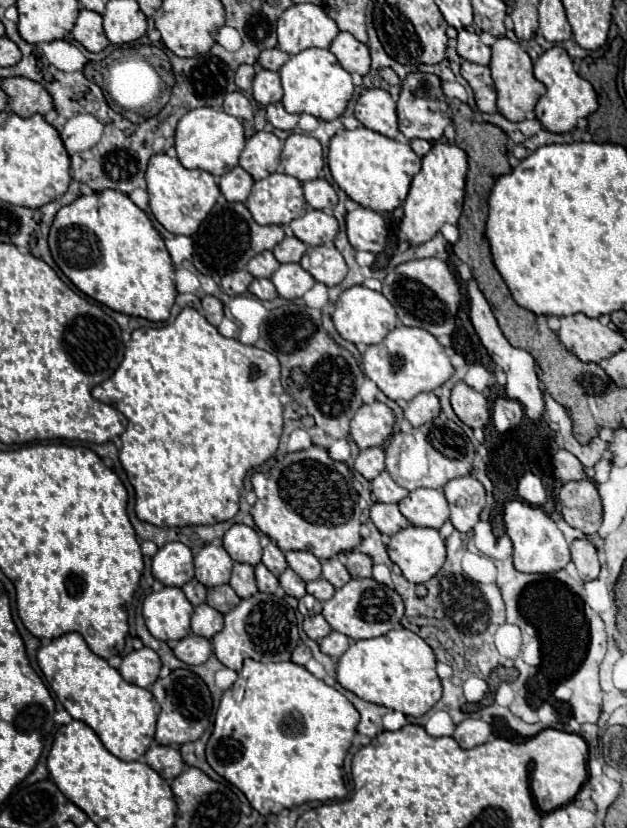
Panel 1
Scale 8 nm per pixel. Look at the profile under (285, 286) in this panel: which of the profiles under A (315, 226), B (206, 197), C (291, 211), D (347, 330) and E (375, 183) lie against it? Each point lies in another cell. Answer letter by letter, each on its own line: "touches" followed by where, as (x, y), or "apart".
A: apart
B: apart
C: apart
D: apart
E: apart

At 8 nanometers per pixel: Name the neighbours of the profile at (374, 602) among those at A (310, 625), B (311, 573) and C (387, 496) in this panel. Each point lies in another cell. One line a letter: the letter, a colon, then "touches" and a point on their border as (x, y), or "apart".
A: touches (326, 621)
B: apart
C: apart

